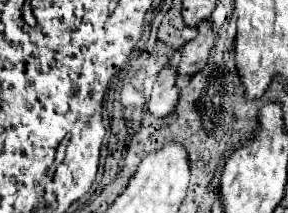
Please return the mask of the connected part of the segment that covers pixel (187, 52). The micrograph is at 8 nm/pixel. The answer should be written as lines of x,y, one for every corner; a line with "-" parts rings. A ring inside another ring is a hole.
203,21
197,27
197,37
189,43
183,45
181,51
181,63
177,65
179,75
195,75
197,71
201,71
207,65
209,59
209,51
215,45
217,33
213,31
213,23
211,21

